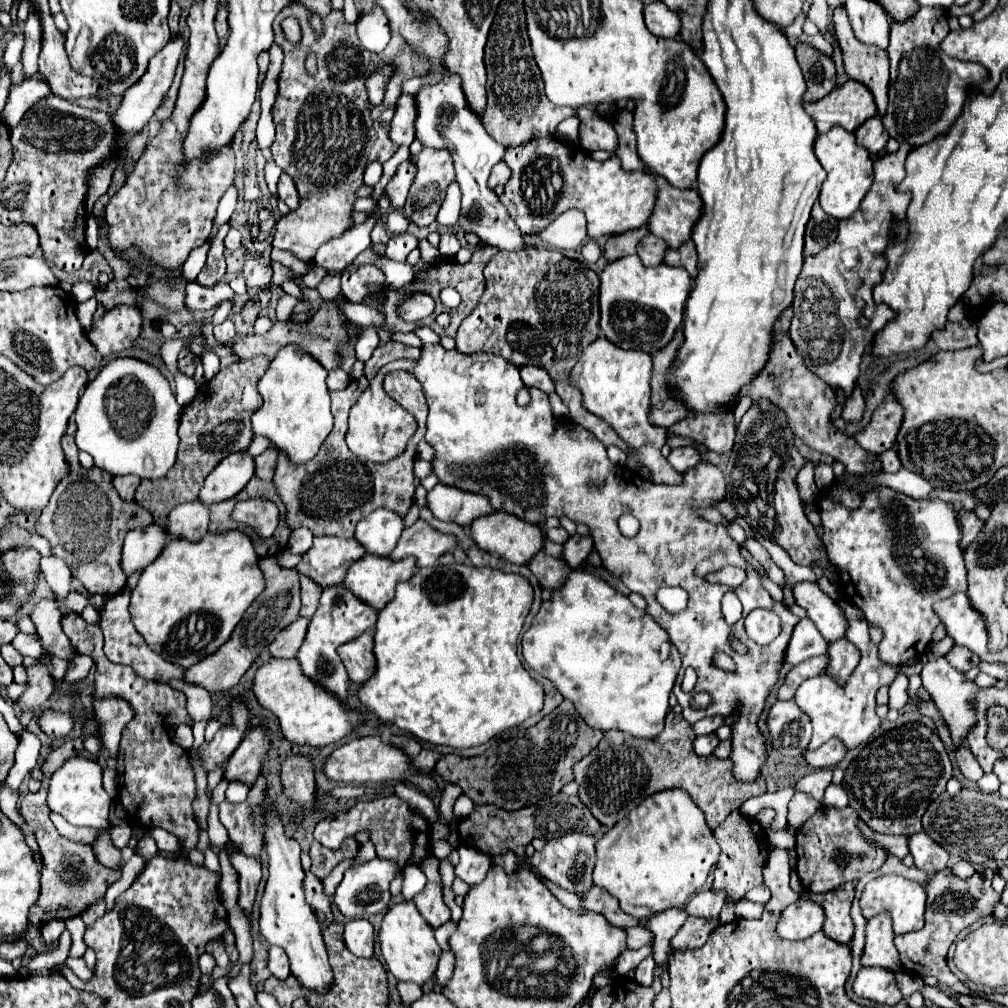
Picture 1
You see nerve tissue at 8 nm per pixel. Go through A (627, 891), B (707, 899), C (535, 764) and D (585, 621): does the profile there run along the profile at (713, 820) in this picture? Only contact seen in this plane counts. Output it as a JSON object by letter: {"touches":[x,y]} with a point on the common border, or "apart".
{"A":{"touches":[661,791]},"B":"apart","C":{"touches":[586,755]},"D":{"touches":[638,736]}}

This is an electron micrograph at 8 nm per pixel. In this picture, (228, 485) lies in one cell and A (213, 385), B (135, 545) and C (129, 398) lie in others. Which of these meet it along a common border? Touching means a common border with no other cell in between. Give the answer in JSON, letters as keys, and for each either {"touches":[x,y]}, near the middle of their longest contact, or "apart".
{"A":{"touches":[215,467]},"B":"apart","C":"apart"}

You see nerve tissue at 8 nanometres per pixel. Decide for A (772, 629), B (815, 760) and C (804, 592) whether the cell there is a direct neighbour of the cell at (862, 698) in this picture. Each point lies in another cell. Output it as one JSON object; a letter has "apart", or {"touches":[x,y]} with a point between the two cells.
{"A":"apart","B":{"touches":[827,741]},"C":{"touches":[844,617]}}

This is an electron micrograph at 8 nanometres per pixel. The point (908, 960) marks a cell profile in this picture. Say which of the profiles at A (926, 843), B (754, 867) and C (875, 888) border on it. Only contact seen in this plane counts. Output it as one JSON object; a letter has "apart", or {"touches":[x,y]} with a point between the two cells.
{"A":{"touches":[938,872]},"B":"apart","C":{"touches":[923,914]}}

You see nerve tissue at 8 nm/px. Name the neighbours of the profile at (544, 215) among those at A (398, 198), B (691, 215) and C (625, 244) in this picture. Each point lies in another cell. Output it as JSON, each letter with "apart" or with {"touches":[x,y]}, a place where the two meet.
{"A":"apart","B":{"touches":[654,200]},"C":{"touches":[627,231]}}

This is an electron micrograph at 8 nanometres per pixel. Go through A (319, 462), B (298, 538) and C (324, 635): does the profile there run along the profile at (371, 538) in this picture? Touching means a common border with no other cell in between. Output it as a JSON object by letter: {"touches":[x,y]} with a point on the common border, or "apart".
{"A":{"touches":[373,511]},"B":"apart","C":"apart"}

